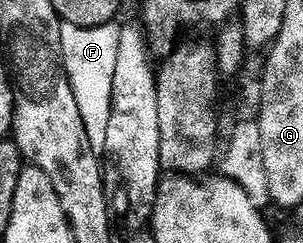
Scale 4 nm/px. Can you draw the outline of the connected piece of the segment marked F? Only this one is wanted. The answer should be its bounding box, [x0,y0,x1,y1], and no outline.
[60,22,121,158]

